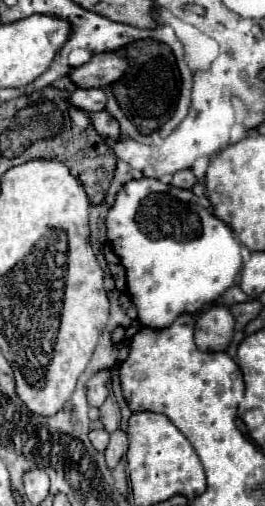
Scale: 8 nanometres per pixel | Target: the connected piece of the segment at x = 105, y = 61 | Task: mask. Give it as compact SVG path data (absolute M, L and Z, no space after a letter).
M96 53L86 65L80 65L70 71L70 79L76 87L104 87L122 77L128 63L124 55L116 53Z

